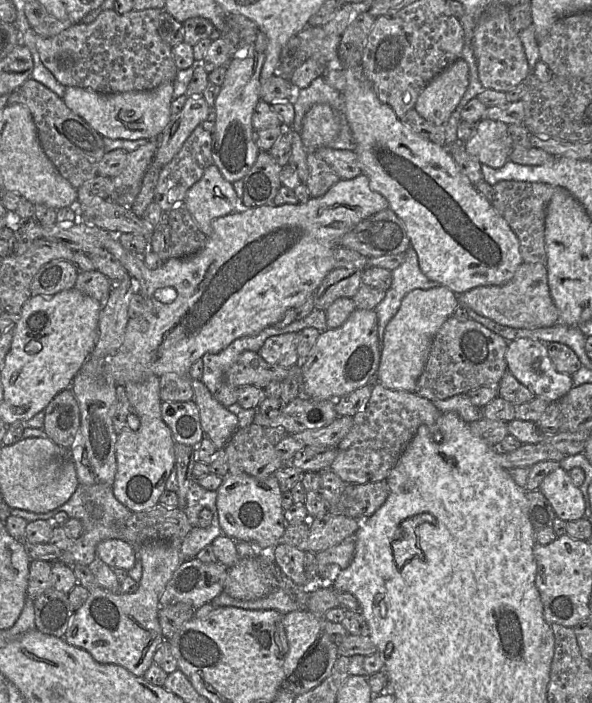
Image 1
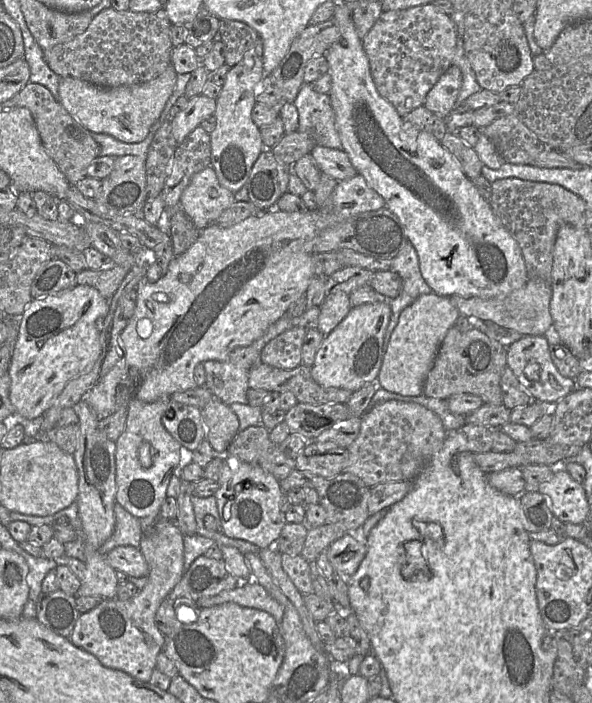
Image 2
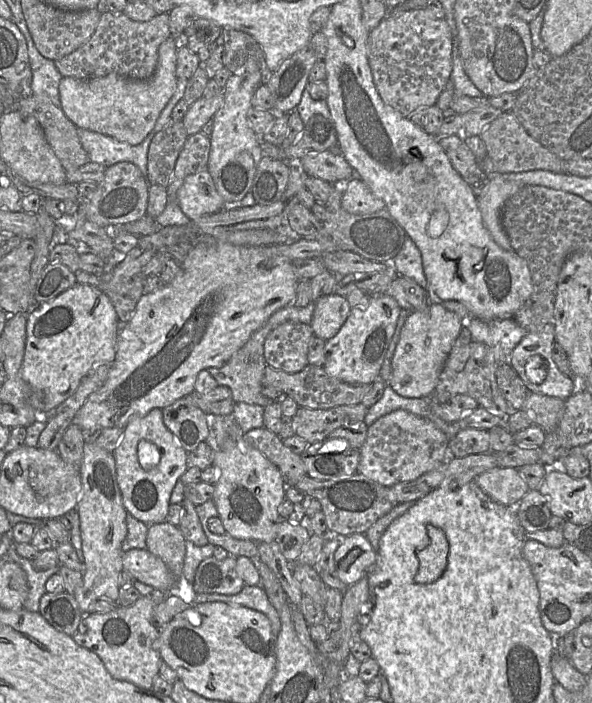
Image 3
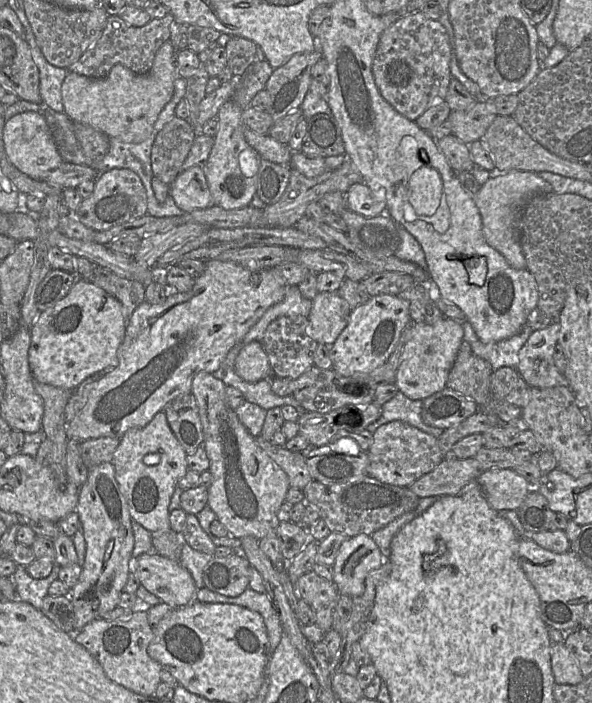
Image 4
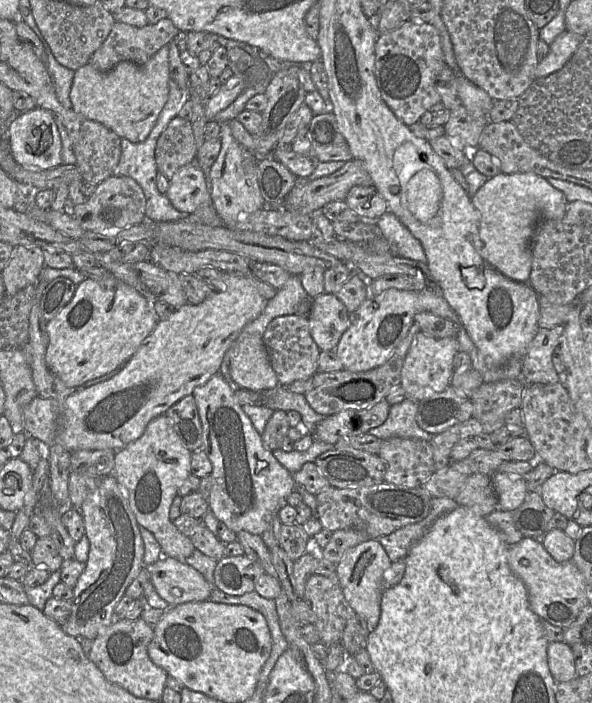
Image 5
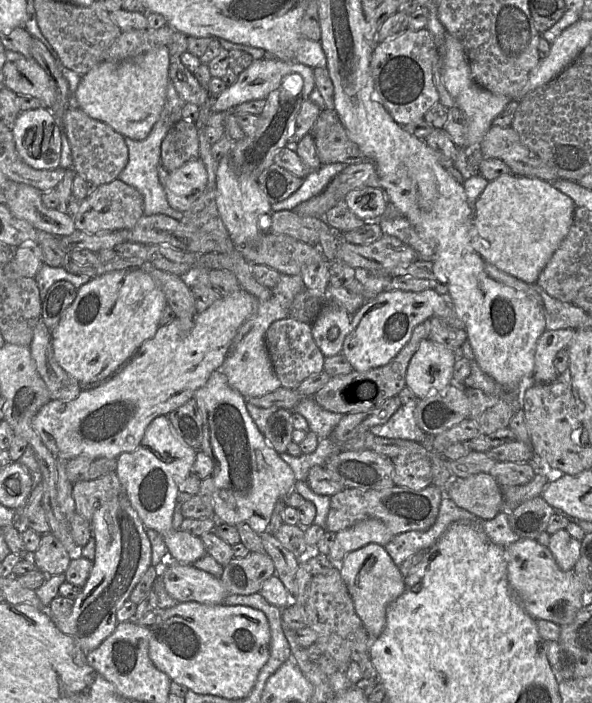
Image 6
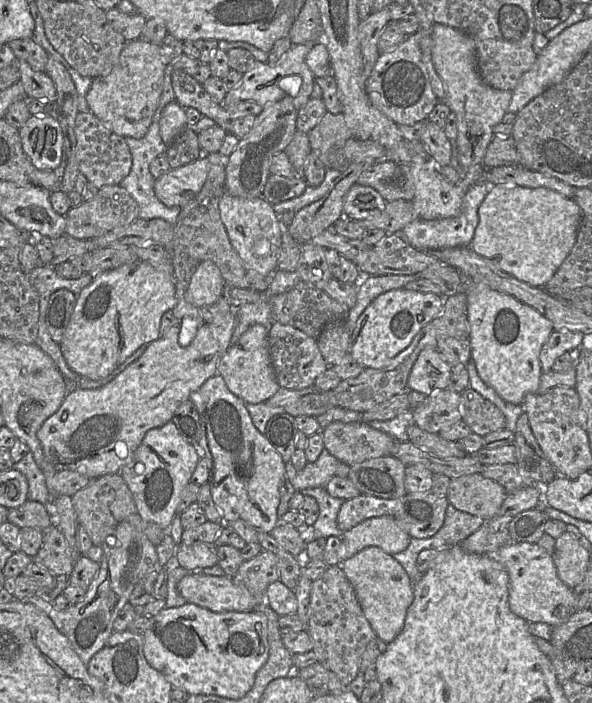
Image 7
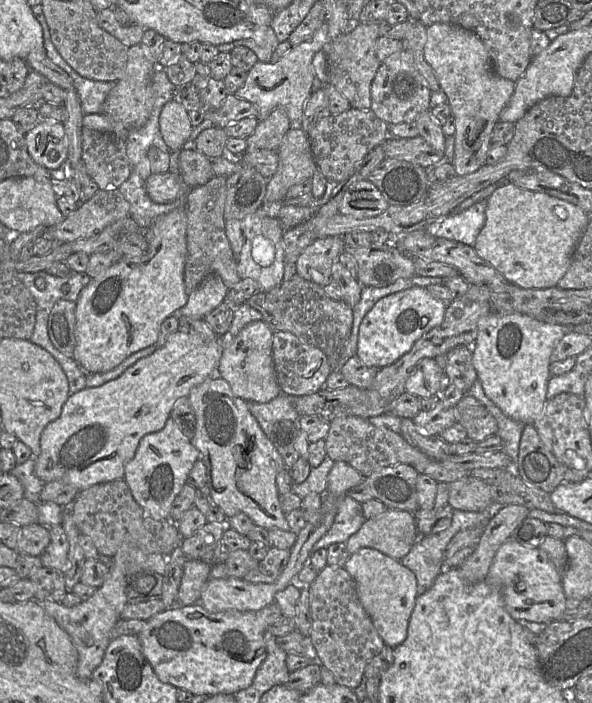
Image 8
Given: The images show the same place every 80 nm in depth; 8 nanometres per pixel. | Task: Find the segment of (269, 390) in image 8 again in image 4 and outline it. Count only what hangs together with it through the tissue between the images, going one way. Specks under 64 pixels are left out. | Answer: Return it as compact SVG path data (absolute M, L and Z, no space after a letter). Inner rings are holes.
M261 342L245 345L235 360L236 373L250 383L273 377L272 368Z

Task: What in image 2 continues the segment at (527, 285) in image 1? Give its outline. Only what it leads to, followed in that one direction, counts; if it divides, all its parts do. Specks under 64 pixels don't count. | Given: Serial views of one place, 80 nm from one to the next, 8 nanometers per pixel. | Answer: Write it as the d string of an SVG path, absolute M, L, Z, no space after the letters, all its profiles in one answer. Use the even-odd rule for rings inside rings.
M541 278L528 279L522 288L513 291L504 298L482 299L479 297L450 296L449 299L458 309L460 315L489 320L505 329L516 331L524 336L542 336L553 326L549 310L551 285Z

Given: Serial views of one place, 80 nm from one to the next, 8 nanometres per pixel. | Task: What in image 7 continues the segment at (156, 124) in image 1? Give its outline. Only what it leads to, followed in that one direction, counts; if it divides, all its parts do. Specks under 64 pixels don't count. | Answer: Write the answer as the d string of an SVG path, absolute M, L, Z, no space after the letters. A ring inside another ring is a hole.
M142 38L126 41L112 71L105 76L93 78L86 94L90 111L115 134L123 138L143 138L159 105L166 67L161 56L161 45L149 43Z

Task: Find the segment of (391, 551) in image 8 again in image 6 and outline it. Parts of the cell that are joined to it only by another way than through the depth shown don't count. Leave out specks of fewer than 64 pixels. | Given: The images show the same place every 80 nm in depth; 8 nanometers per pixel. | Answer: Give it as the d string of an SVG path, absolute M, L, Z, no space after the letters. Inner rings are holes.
M366 519L337 532L328 557L334 563L340 563L347 554L367 544L385 547L394 536L381 520Z

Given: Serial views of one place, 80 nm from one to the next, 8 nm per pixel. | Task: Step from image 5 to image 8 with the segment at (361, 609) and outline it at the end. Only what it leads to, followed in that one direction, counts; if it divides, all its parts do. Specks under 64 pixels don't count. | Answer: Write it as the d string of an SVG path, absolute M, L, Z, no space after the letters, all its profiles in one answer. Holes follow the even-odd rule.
M369 547L352 554L343 568L352 577L360 603L385 645L395 648L402 644L407 638L409 620L418 596L415 574L399 560Z

